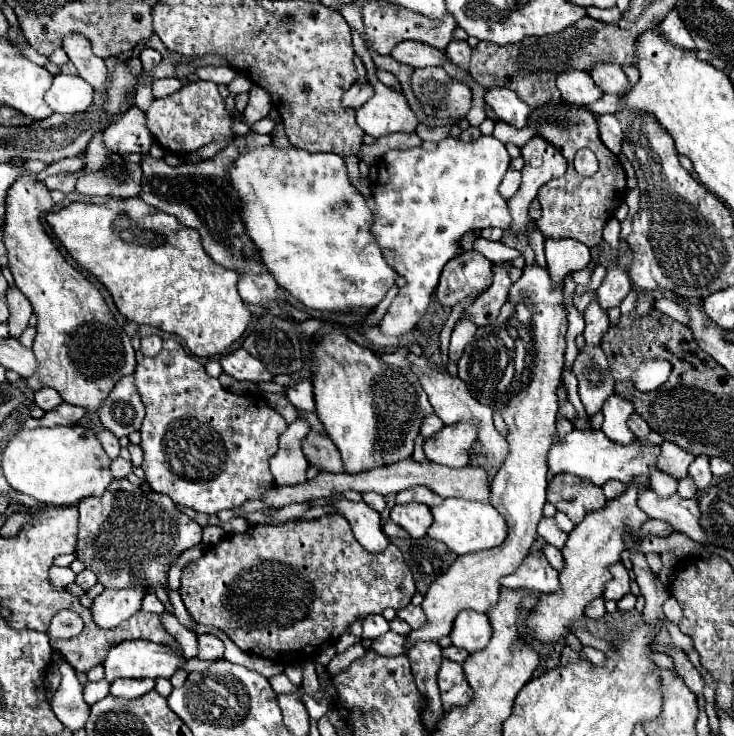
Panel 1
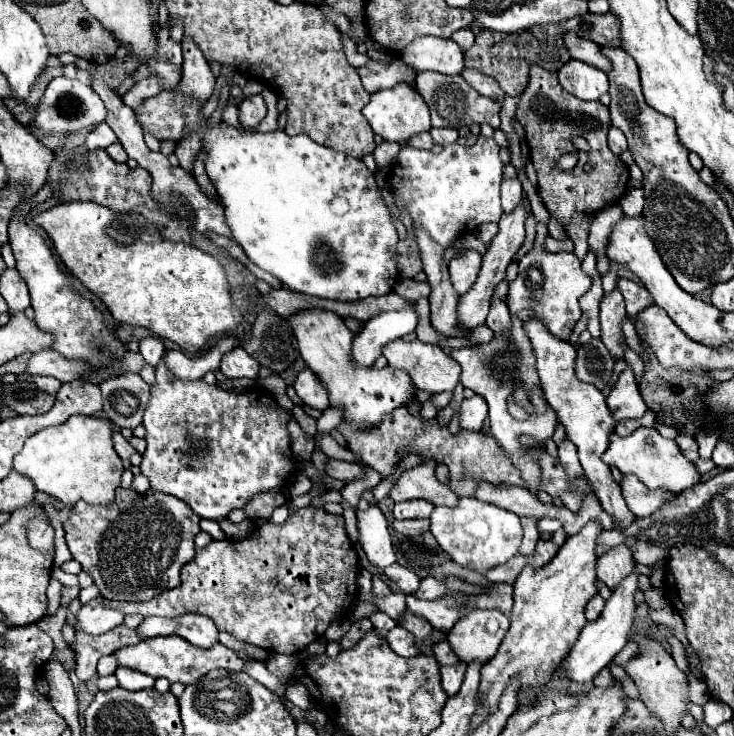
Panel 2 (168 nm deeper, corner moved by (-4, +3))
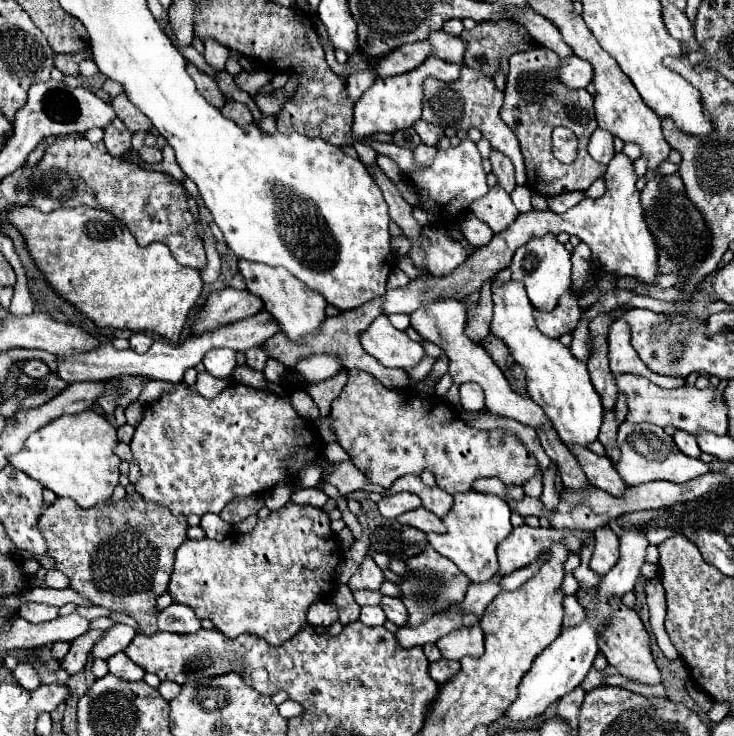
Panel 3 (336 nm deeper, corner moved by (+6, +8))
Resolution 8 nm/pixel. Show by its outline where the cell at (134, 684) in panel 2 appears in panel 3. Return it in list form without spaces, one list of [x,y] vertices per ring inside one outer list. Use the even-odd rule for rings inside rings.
[[[118,652],[112,658],[108,658],[108,668],[110,668],[110,674],[114,674],[114,676],[118,676],[122,680],[142,680],[144,674],[146,674],[124,652]]]

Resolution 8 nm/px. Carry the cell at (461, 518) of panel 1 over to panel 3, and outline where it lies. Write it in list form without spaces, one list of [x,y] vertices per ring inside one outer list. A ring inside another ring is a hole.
[[[466,492],[466,494],[454,494],[454,504],[448,512],[448,516],[442,518],[446,532],[428,534],[430,546],[450,558],[472,582],[486,582],[498,572],[498,560],[496,560],[496,548],[510,536],[512,524],[510,524],[510,508],[500,496],[488,496],[480,492]]]

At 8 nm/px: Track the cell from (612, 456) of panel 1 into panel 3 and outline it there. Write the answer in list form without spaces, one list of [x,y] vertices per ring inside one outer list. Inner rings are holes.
[[[622,422],[618,428],[618,448],[620,458],[616,462],[616,470],[628,486],[638,486],[654,480],[688,482],[692,480],[692,476],[702,476],[704,472],[710,472],[710,466],[704,464],[700,458],[690,458],[682,454],[672,436],[668,436],[660,426]]]

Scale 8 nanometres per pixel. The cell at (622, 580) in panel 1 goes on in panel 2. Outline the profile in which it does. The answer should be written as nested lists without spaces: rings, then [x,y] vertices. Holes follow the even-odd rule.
[[[618,545],[608,549],[602,557],[598,557],[596,577],[610,589],[614,589],[626,577],[626,573],[634,569],[634,565],[636,563],[632,559],[630,549],[626,549],[626,545]]]

